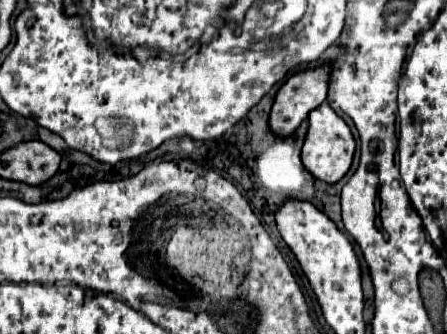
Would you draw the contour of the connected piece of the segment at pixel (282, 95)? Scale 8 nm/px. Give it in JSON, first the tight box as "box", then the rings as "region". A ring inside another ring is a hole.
{"box":[269,68,329,136],"region":[[[315,68],[291,76],[277,92],[271,114],[269,128],[277,136],[293,134],[307,114],[319,108],[327,98],[329,68]]]}

